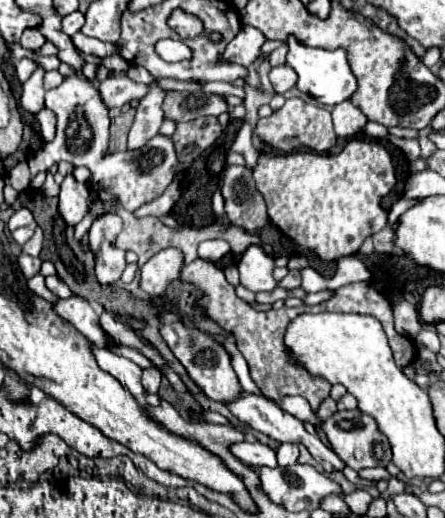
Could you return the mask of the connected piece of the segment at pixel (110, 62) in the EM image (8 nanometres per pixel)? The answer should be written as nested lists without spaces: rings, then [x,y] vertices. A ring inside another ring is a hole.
[[[76,49],[76,51],[86,60],[92,61],[95,64],[102,64],[108,72],[112,71],[123,71],[128,70],[130,64],[123,59],[118,53],[112,55],[112,57],[106,57],[104,59],[100,59],[94,55],[86,55],[82,51]]]

